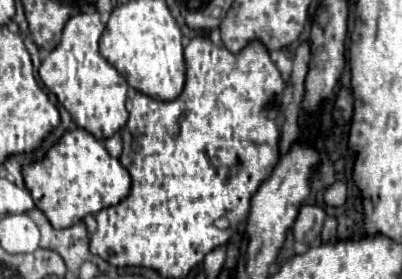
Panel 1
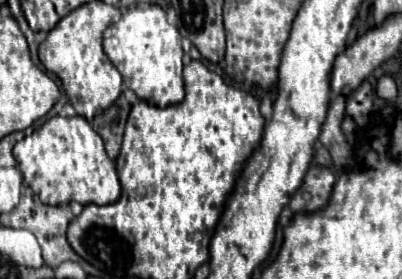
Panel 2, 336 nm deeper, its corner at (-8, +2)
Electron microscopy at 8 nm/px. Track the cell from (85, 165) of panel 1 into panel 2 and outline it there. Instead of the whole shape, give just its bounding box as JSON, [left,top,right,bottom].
[14,116,122,206]

